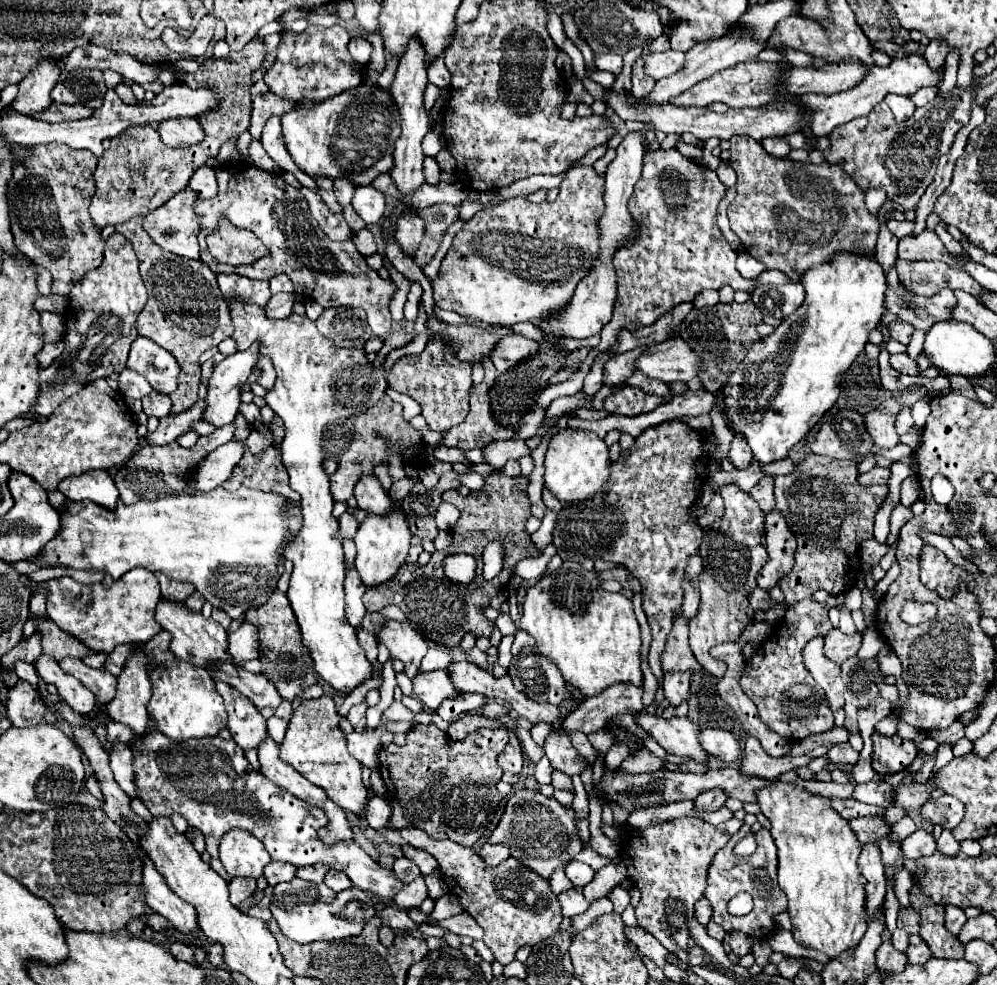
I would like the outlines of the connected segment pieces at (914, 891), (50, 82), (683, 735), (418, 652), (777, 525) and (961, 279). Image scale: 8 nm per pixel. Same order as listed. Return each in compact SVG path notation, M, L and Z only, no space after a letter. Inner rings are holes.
M917 885L911 887L909 899L911 899L911 907L915 911L919 911L919 915L921 915L919 935L923 937L923 941L927 941L931 955L961 959L965 945L945 929L945 925L943 925L945 907L929 901L929 897L925 897L925 893L921 893L921 889L917 889Z
M59 59L39 61L37 69L29 71L29 75L25 75L19 81L17 99L9 107L25 115L35 115L37 111L47 109L51 105L49 93L57 83L59 75L61 75Z
M635 713L633 717L639 727L643 727L661 747L667 749L667 753L691 757L695 763L707 765L709 753L703 751L697 739L699 725L691 723L687 717L663 719L655 713Z
M387 621L387 625L377 631L377 637L381 643L387 645L395 659L401 659L403 663L413 663L417 667L421 665L421 659L425 657L429 647L427 637L423 637L411 625L399 621Z
M773 509L765 515L765 545L769 553L769 561L757 575L757 585L765 591L769 587L775 587L779 577L789 573L793 567L793 553L795 553L795 537L787 527L785 517L781 517L781 511Z
M897 259L899 279L919 295L937 295L941 289L963 289L975 295L981 287L959 267L949 267L937 261L903 261Z

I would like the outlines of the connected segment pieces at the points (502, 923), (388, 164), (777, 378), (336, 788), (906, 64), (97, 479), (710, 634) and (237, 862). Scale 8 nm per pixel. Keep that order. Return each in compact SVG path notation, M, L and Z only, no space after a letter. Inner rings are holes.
M415 827L401 829L401 837L405 843L413 845L415 849L427 851L437 859L449 893L453 893L457 901L461 901L463 909L473 915L473 919L477 919L485 929L483 941L501 965L515 961L515 953L523 945L537 945L559 929L563 913L561 903L551 889L551 881L537 877L537 873L519 865L517 859L509 857L501 865L489 869L473 847L465 847L449 839L435 841L425 831Z
M361 83L329 101L301 101L281 121L287 151L295 165L311 177L351 175L355 185L369 185L375 175L393 169L393 145L401 135L401 119L391 93L379 85Z
M841 251L835 253L827 265L815 265L801 275L801 285L805 287L803 305L793 311L791 317L783 319L781 325L761 341L755 341L745 361L729 375L723 389L725 411L729 427L743 435L753 451L755 461L761 465L785 459L793 445L797 445L811 427L817 425L821 415L833 407L841 393L841 375L849 369L855 357L863 351L869 333L879 325L885 313L885 291L887 279L883 267L873 257L873 251Z
M319 697L305 701L291 717L287 733L279 745L279 757L295 767L305 779L325 789L329 799L341 809L355 815L363 813L367 789L361 783L361 763L349 755L345 733L339 729L339 713L333 697Z
M909 55L907 59L895 59L889 67L873 67L869 71L869 77L865 77L865 81L861 81L861 85L855 85L853 89L833 93L833 95L803 95L801 105L805 105L809 113L813 113L813 117L809 117L809 129L813 129L813 133L819 137L819 135L827 135L833 127L851 121L853 117L861 117L869 113L877 103L885 99L887 93L913 95L921 87L939 87L941 79L943 79L943 71L933 71L927 65L927 61L919 55Z
M95 469L93 473L81 473L81 477L67 477L57 489L71 501L89 499L107 509L115 509L119 501L119 491L109 471L103 469Z
M703 571L699 575L699 589L701 589L701 605L697 615L689 621L689 643L691 643L691 651L695 655L695 659L715 677L723 677L725 675L725 661L711 657L711 647L719 645L719 643L727 643L727 641L739 641L741 633L745 631L745 627L749 623L753 623L753 615L755 611L749 605L747 597L741 597L741 593L729 593L725 589L721 589L721 585L717 585L715 577L709 575L707 571Z
M233 829L231 833L225 833L219 847L219 859L229 875L251 879L259 879L265 865L271 861L261 841L253 839L245 829Z

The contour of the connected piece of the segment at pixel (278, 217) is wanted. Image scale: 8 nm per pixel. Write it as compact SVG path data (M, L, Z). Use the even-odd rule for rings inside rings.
M247 161L237 165L221 165L215 169L219 195L201 201L197 199L193 209L197 221L201 221L199 245L201 245L201 261L205 261L213 273L237 273L249 279L271 279L273 275L285 273L291 277L295 285L295 293L303 297L311 297L321 307L361 307L367 313L369 327L373 335L385 337L391 331L391 313L389 299L395 293L395 283L383 281L373 269L367 267L365 257L355 249L353 241L331 241L325 233L321 233L315 217L309 213L307 201L283 181L281 175L263 171ZM225 215L235 227L243 227L253 231L269 249L265 257L251 265L225 265L211 257L205 237L207 237L207 219L219 219Z

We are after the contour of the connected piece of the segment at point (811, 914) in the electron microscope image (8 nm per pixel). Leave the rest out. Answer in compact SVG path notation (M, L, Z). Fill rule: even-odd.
M773 781L771 785L765 785L761 789L757 789L757 803L761 807L761 813L771 821L771 835L773 835L773 841L779 849L779 887L785 891L787 899L789 899L789 915L791 915L791 921L793 921L793 935L799 943L803 943L805 947L813 947L813 949L819 949L823 953L827 953L829 957L835 957L835 955L841 955L843 951L849 951L851 947L857 947L865 929L867 929L867 923L865 923L865 877L861 875L859 871L859 865L857 865L857 857L861 853L861 845L853 833L853 829L849 827L849 821L847 819L841 819L839 813L831 807L831 799L829 797L823 797L823 795L813 795L809 793L805 787L801 785L795 785L795 783L785 783L785 781Z

